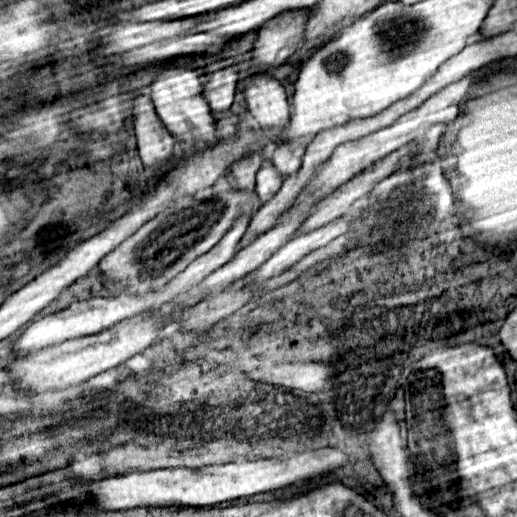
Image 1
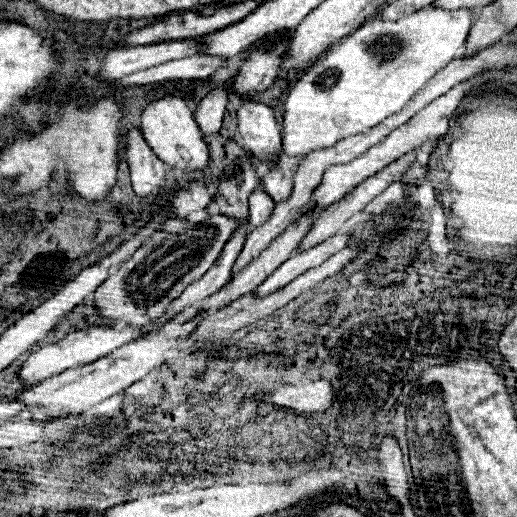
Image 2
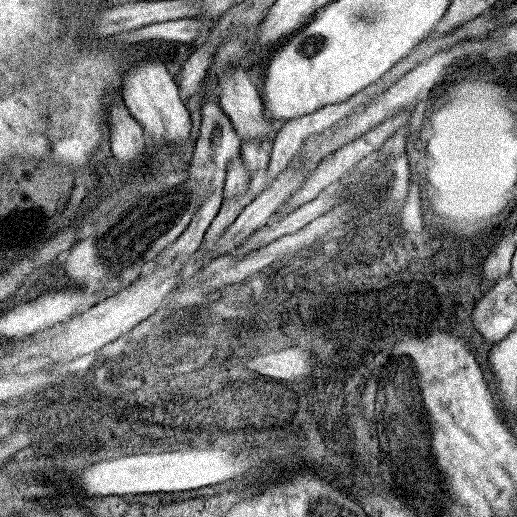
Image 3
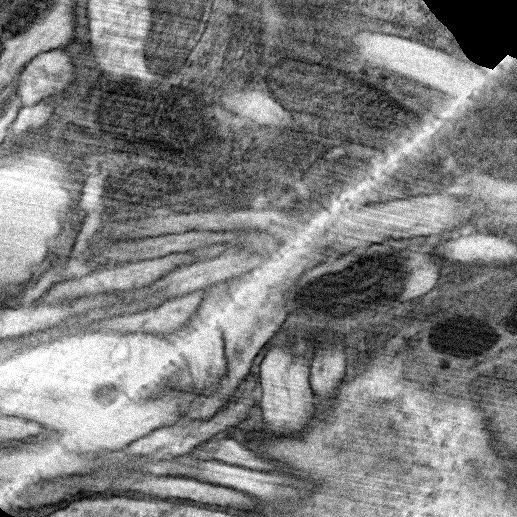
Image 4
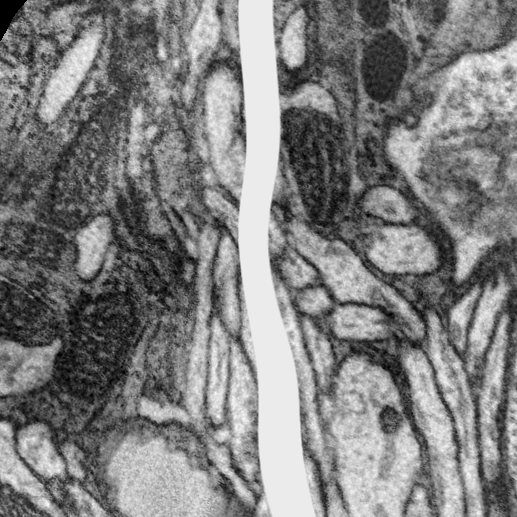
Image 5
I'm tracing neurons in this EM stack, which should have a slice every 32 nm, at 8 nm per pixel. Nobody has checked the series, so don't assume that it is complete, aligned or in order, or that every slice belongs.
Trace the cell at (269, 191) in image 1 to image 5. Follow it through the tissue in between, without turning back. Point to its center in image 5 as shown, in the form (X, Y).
(299, 274)

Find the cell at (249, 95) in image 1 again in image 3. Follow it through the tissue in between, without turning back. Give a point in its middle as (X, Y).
(239, 98)

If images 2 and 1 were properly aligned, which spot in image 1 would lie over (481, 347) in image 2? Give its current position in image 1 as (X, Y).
(483, 334)

